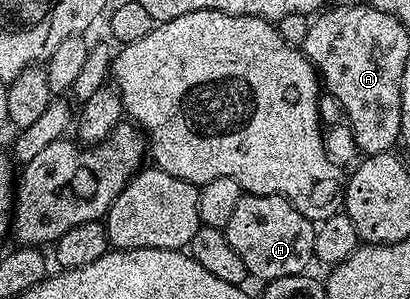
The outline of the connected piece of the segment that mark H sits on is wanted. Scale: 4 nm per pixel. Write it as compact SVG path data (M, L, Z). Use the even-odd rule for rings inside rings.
M241 193L238 204L230 216L230 224L223 228L230 248L238 252L253 279L264 278L265 283L282 276L303 274L314 258L316 226L298 208L294 208L278 194Z

